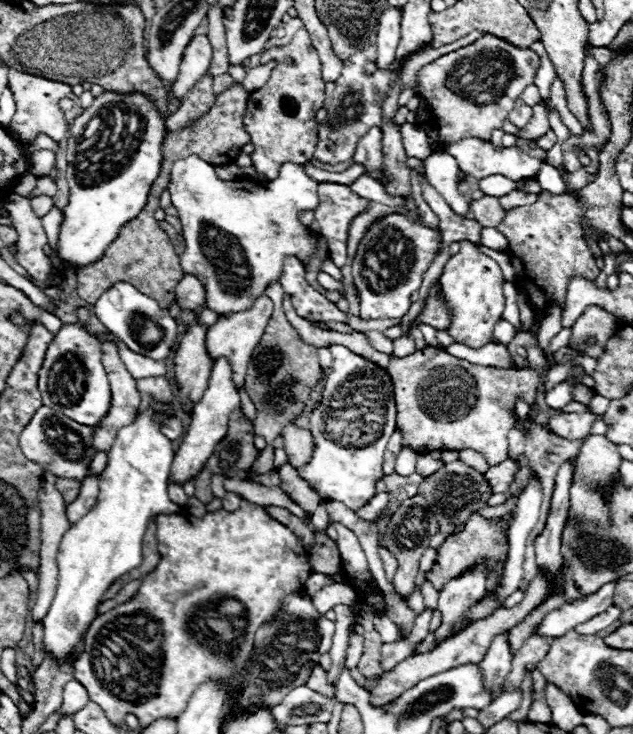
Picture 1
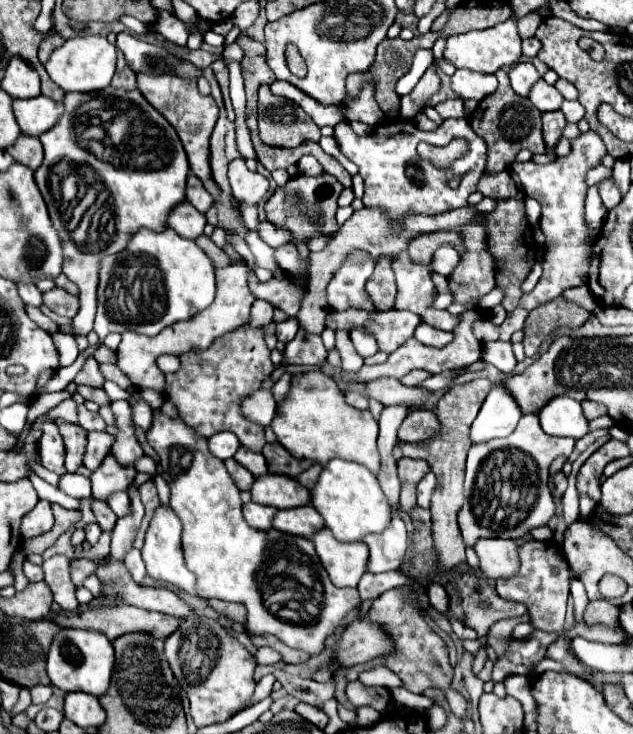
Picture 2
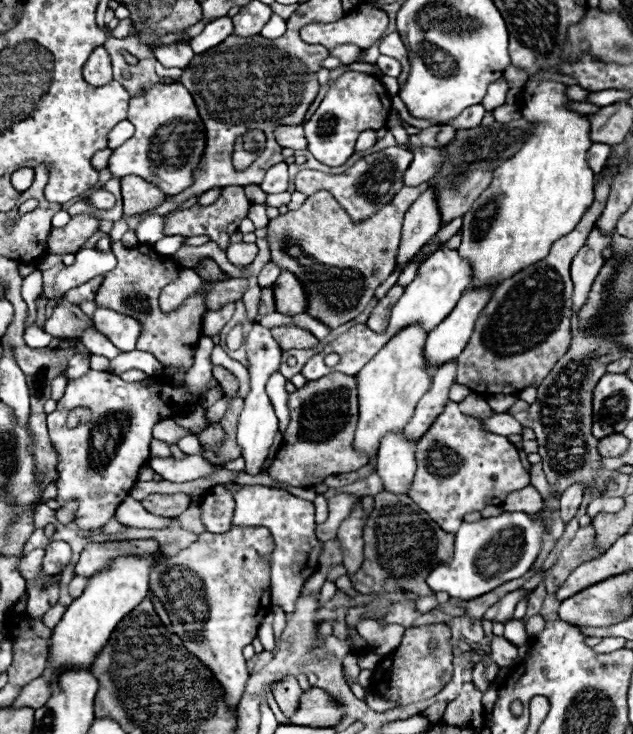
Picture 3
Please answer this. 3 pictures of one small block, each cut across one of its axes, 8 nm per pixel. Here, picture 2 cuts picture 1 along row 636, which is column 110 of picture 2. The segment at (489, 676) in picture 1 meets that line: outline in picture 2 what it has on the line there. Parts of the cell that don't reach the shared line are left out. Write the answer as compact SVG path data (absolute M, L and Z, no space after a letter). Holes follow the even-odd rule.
M114 492L108 498L108 506L116 516L124 516L128 512L128 494L126 492Z

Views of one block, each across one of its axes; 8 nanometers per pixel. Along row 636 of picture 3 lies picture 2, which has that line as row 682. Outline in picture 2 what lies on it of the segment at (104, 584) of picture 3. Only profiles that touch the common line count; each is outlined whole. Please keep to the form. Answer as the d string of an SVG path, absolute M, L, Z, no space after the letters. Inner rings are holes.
M80 628L60 630L50 644L46 660L50 682L56 688L64 692L88 692L92 696L100 696L104 694L104 690L108 690L112 666L114 666L112 642L96 630L80 630Z

